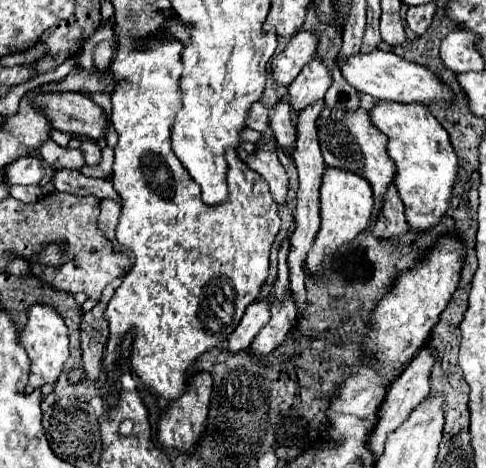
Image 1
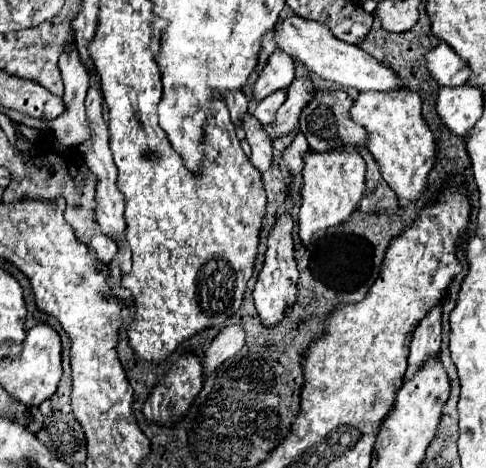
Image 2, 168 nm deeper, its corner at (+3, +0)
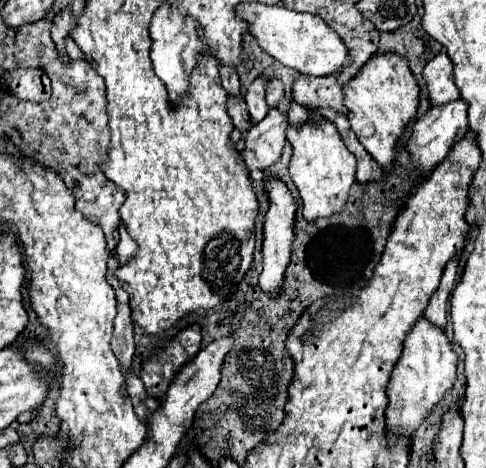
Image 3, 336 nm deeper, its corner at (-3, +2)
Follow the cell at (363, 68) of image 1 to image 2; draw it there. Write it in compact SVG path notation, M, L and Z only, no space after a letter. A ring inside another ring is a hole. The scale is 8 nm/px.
M289 17L281 25L275 27L275 41L277 47L289 53L295 61L301 61L307 65L309 73L315 73L323 79L335 81L347 89L357 89L357 91L395 91L405 87L399 79L397 73L391 67L385 67L385 63L377 61L373 55L365 53L361 47L337 41L327 27L323 27L317 21L309 21L303 17Z

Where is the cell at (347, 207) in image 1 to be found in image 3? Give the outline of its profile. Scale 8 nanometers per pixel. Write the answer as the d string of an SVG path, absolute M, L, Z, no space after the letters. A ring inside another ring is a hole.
M305 121L301 125L287 127L287 141L293 147L293 155L289 161L289 175L301 195L303 201L303 215L305 219L329 217L339 213L347 203L347 195L351 185L355 183L355 167L357 159L341 141L339 131L331 121Z

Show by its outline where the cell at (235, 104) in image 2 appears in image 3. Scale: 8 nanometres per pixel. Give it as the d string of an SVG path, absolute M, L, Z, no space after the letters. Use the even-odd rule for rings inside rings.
M219 65L219 79L221 79L223 89L225 89L229 95L239 95L239 77L237 77L237 73L235 73L233 67Z

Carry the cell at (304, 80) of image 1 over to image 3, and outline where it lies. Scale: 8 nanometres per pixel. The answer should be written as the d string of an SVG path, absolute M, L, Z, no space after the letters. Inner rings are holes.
M271 109L259 125L253 125L247 135L243 135L245 151L241 151L241 157L247 165L247 171L263 171L281 157L287 141L285 129L287 117L279 109Z

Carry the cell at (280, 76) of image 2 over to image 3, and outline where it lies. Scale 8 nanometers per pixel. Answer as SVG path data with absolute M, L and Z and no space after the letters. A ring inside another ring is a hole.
M257 77L257 79L247 87L247 93L245 93L247 111L249 111L249 115L251 115L251 123L253 123L253 125L259 123L259 121L267 115L267 111L269 111L267 103L265 103L265 83L267 83L267 79Z

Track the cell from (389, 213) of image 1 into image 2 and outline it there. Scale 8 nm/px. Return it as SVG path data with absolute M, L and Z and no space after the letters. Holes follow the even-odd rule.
M363 147L361 157L367 163L367 187L369 191L365 193L365 197L361 199L361 211L363 213L373 213L373 211L393 211L399 205L399 199L395 195L395 191L385 183L385 179L381 177L381 171L377 167L377 161L373 159L373 155L369 155L369 151Z

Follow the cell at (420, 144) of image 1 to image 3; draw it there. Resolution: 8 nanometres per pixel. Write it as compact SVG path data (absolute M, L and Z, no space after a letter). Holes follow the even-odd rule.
M375 53L343 89L343 103L349 109L347 119L353 133L373 159L383 169L389 169L397 151L395 143L403 135L403 127L415 117L419 105L419 87L407 59L399 53Z

